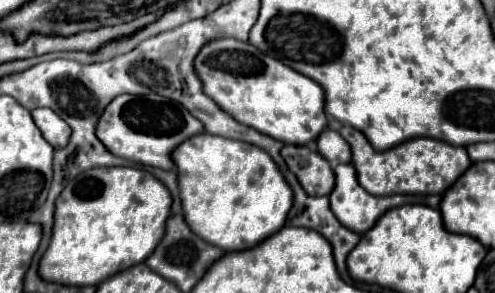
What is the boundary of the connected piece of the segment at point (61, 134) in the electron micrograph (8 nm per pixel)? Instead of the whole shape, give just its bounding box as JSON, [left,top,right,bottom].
[32,108,70,148]

